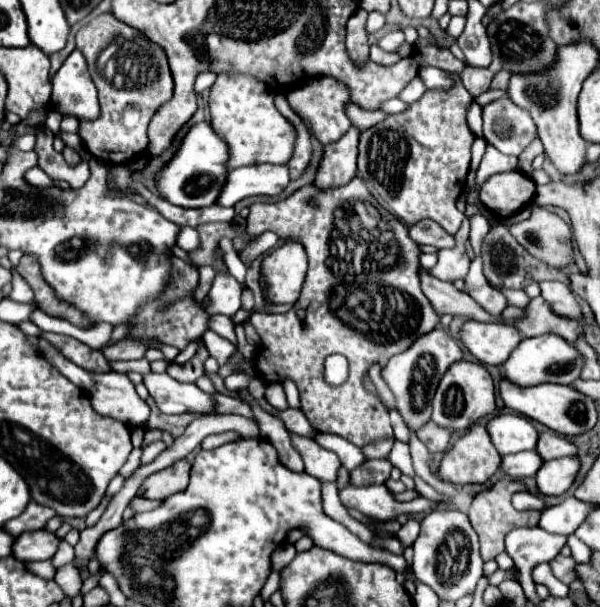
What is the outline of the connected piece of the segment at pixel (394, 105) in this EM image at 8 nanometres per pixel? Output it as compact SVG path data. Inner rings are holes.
M394 98L394 100L388 100L380 106L380 110L384 110L386 114L398 114L398 112L404 112L408 108L406 102L402 102L400 98Z

